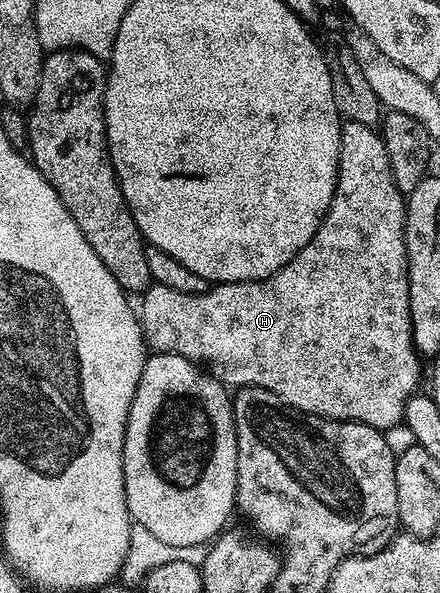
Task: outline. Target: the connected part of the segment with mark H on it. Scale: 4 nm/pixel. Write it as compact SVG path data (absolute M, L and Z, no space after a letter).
M346 121L339 130L339 177L335 183L335 193L333 194L333 202L330 210L327 212L326 218L321 222L321 226L317 230L317 234L313 234L313 238L309 243L295 255L294 258L288 262L281 270L277 270L269 278L264 280L242 280L240 284L215 284L208 287L207 291L202 292L200 296L197 294L181 294L177 290L169 290L169 286L161 286L157 283L152 283L151 287L146 292L142 293L141 300L143 305L137 308L137 319L140 328L143 329L143 338L148 349L155 352L172 352L181 358L190 360L200 366L206 371L210 372L216 380L222 382L224 385L232 386L246 386L249 388L264 388L273 394L277 394L280 401L284 405L299 409L300 412L309 412L312 416L325 416L328 420L353 420L356 424L367 424L371 428L378 428L386 430L392 428L394 424L400 423L403 419L403 411L409 402L411 396L416 395L419 384L419 363L421 357L419 351L415 349L413 342L413 330L411 329L411 311L409 310L409 278L407 277L407 243L405 242L405 218L407 217L407 206L405 203L404 193L399 191L397 182L393 178L393 170L389 162L389 154L385 150L385 142L382 135L374 127L369 125L362 125L361 122Z

